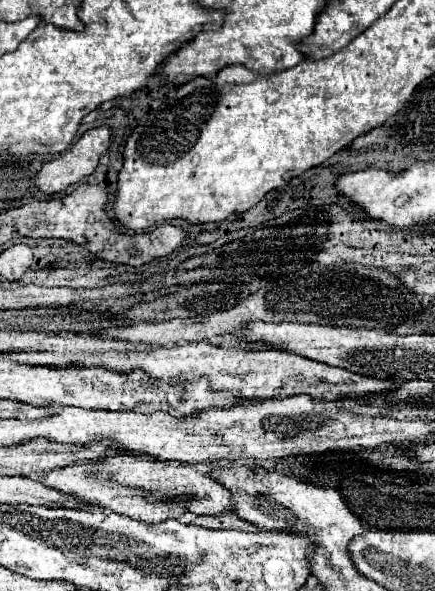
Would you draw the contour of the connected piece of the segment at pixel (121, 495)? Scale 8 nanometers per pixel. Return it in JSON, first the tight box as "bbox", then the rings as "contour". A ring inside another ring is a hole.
{"bbox":[41,455,233,523],"contour":[[[115,455],[83,465],[59,467],[47,471],[41,483],[61,493],[75,495],[93,505],[93,509],[121,513],[147,523],[179,519],[187,511],[195,515],[221,515],[233,511],[231,493],[221,483],[197,473],[193,465],[155,461],[147,459],[147,455]]]}

